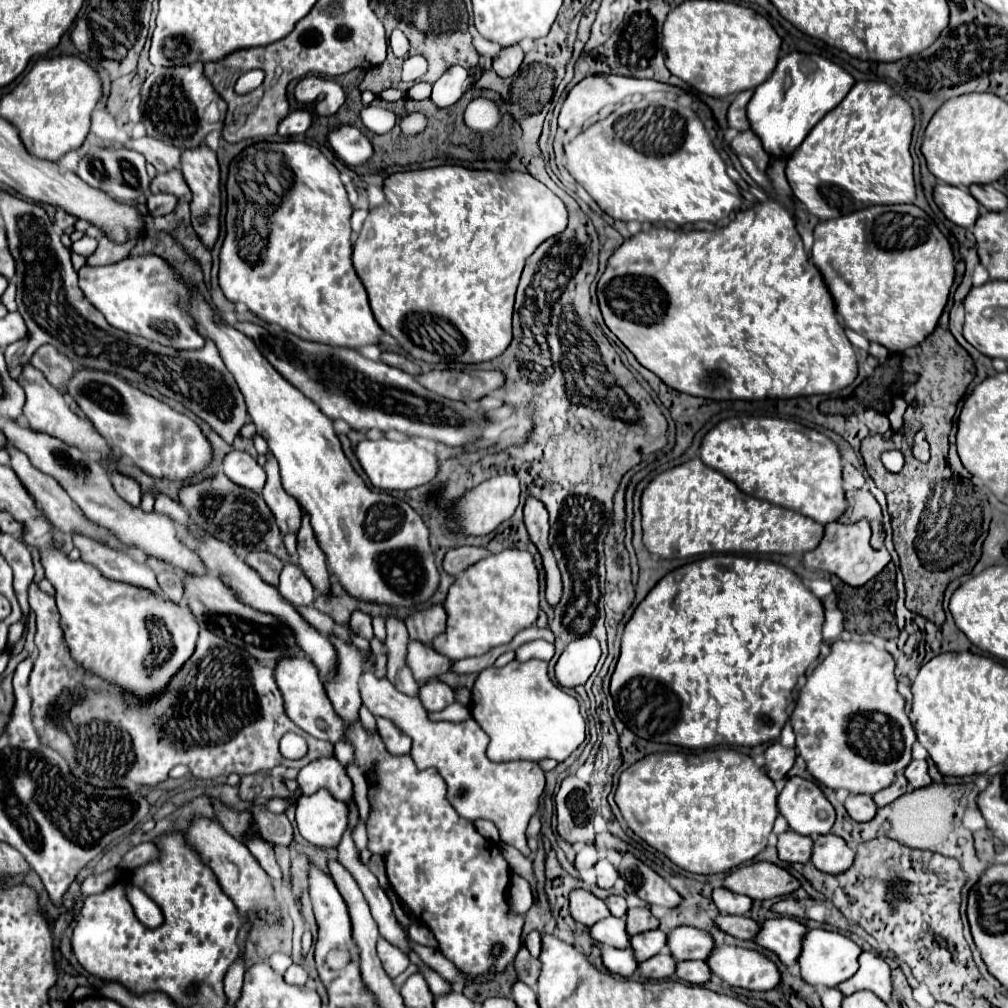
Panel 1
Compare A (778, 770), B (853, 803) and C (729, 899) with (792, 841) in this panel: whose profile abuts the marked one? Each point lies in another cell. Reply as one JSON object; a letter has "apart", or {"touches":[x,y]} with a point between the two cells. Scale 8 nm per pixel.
{"A":"apart","B":"apart","C":"apart"}

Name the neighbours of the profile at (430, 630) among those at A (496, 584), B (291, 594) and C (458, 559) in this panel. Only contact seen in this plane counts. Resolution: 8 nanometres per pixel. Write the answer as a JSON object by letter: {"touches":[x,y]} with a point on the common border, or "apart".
{"A":{"touches":[446,625]},"B":"apart","C":"apart"}

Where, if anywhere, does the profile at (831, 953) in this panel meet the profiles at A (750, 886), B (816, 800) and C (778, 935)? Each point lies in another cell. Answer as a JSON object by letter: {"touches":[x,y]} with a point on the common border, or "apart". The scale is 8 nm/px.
{"A":"apart","B":"apart","C":{"touches":[799,944]}}

